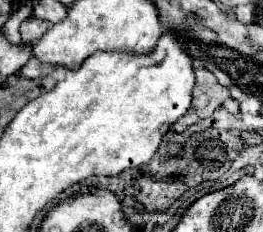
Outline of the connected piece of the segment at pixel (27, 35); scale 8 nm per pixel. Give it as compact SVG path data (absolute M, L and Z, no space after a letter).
M24 21L20 27L22 33L22 41L32 41L32 39L40 39L40 35L44 35L48 29L48 25L44 21Z

